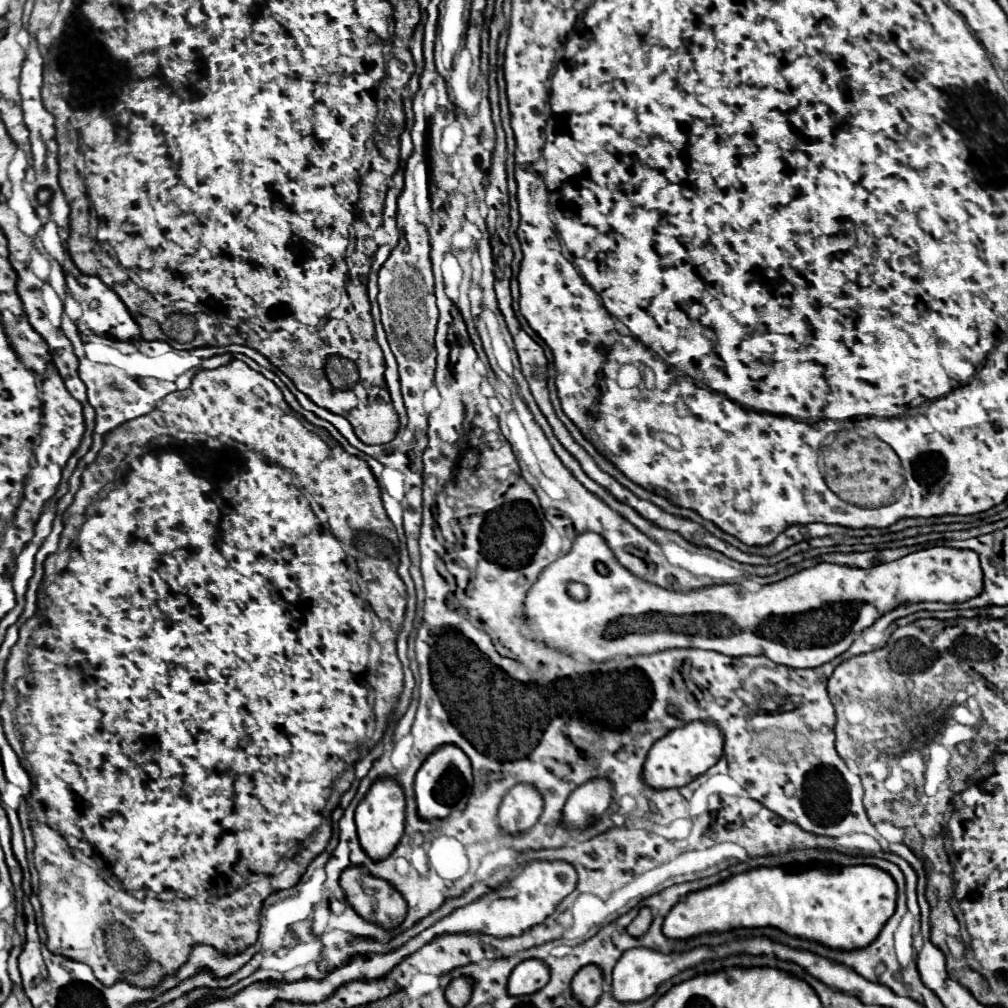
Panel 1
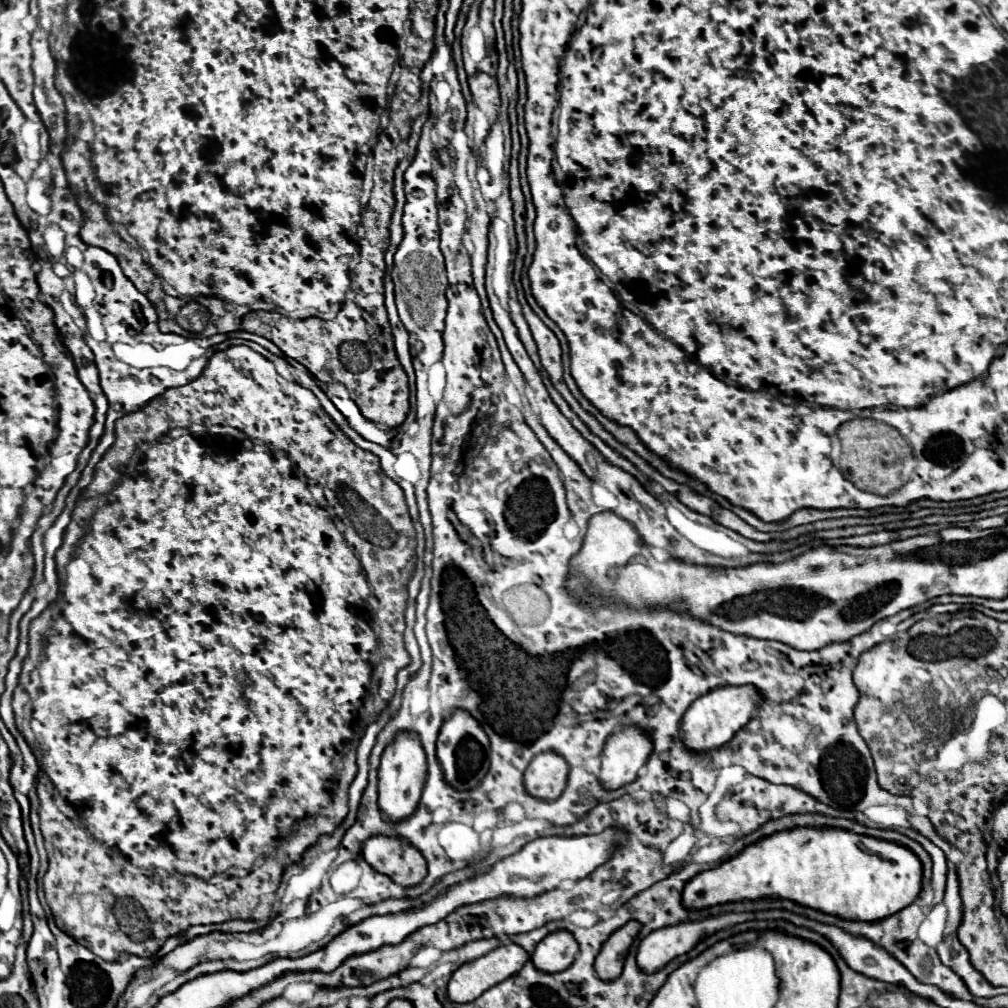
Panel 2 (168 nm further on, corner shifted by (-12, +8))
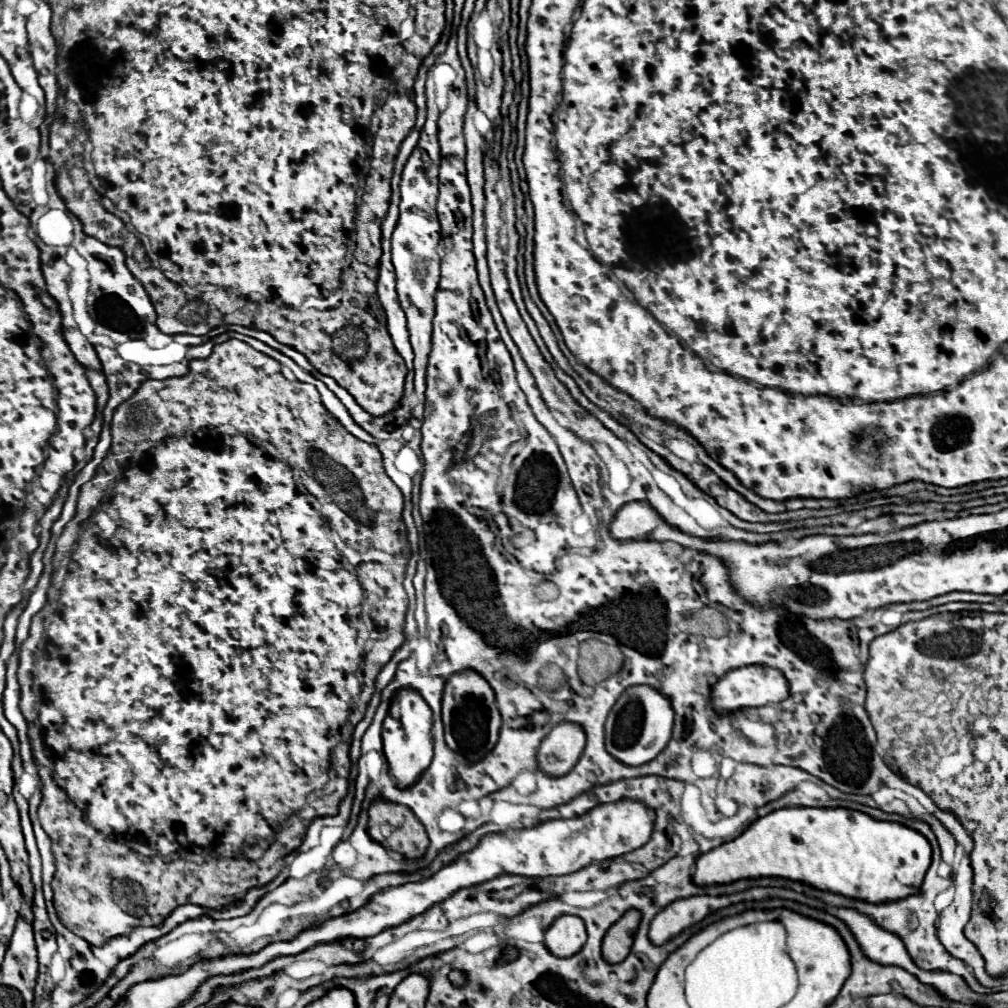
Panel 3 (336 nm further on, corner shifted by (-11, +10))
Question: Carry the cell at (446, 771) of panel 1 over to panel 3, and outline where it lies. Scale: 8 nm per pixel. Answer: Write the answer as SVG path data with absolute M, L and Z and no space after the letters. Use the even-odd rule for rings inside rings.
M473 670L453 674L445 684L445 712L443 712L443 726L445 726L445 742L451 750L463 754L469 762L479 762L487 756L489 750L497 744L501 716L495 704L495 694L491 686Z

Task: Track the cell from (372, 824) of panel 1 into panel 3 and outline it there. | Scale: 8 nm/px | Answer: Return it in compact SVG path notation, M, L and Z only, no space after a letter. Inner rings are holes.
M399 690L395 694L383 722L383 752L397 788L411 788L411 784L415 784L415 780L419 780L419 776L429 768L433 758L431 724L431 708L415 690Z

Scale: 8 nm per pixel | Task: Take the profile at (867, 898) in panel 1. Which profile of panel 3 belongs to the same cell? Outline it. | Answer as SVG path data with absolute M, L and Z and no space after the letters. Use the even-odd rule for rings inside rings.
M783 808L783 810L775 810L759 820L755 820L739 838L721 844L719 848L709 850L707 854L701 854L697 858L697 872L693 874L695 884L699 886L713 886L713 884L729 884L729 882L737 882L743 878L769 878L769 876L777 876L777 878L787 878L787 880L795 880L795 882L803 882L809 884L817 890L825 890L825 892L833 892L833 894L841 894L847 898L855 898L855 900L867 900L869 904L883 904L883 900L903 900L903 896L913 896L915 892L919 892L919 884L923 884L923 876L927 872L931 864L931 846L929 842L917 834L915 830L897 824L897 822L877 822L873 818L869 818L863 812L853 812L853 810L845 810L845 808Z

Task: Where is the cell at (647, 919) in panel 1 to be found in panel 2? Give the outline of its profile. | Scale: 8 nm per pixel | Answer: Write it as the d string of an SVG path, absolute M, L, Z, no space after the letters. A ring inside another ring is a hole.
M630 920L622 928L612 932L612 936L604 942L600 954L596 956L596 964L594 964L596 974L602 980L612 980L612 978L620 976L626 954L628 954L626 948L632 946L632 940L636 938L638 930L640 930L640 922Z

